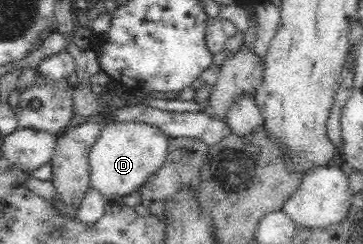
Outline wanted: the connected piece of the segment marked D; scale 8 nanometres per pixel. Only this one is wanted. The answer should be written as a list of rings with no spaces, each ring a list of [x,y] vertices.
[[[110,121],[101,128],[98,140],[92,145],[89,152],[90,186],[100,193],[100,196],[110,202],[119,200],[136,192],[149,176],[152,176],[165,162],[168,156],[169,138],[157,126],[140,122]]]

